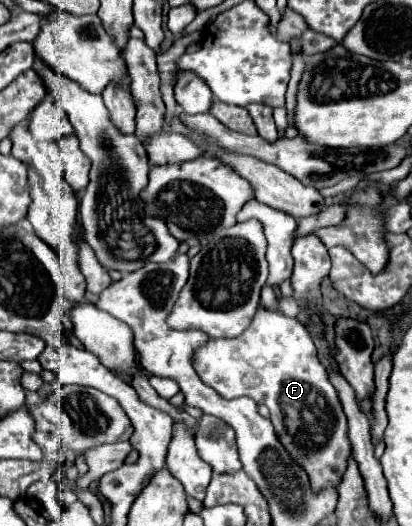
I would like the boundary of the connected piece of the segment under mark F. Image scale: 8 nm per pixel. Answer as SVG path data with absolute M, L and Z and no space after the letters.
M258 307L258 313L252 325L236 339L210 339L206 347L196 351L196 373L204 383L208 383L214 391L218 391L224 399L234 397L250 397L256 403L264 403L270 409L270 421L276 429L278 441L290 453L290 457L306 469L312 493L320 493L326 487L338 487L340 477L348 465L352 443L348 439L348 419L342 411L342 403L334 385L328 381L326 369L320 365L316 357L316 345L304 323L298 319L290 319L280 311Z

